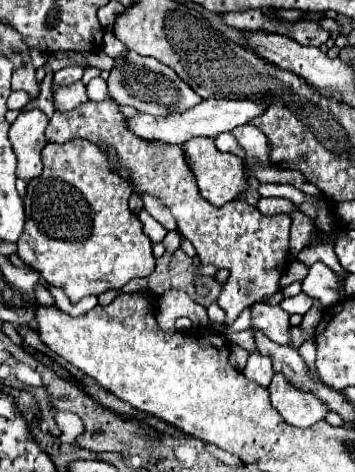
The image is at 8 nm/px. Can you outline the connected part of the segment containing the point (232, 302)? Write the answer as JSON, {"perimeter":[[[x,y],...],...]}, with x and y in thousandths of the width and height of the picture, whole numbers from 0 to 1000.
{"perimeter":[[[315,212],[237,216],[197,237],[152,237],[152,246],[141,250],[141,263],[130,271],[130,297],[175,305],[175,301],[192,301],[208,292],[242,292],[265,305],[310,301],[332,318],[338,343],[366,364],[372,386],[400,407],[417,407],[417,411],[434,411],[439,419],[451,419],[462,428],[462,436],[490,453],[490,462],[501,470],[507,500],[530,504],[546,517],[558,551],[569,559],[603,559],[608,568],[648,568],[648,589],[625,606],[625,619],[614,631],[614,648],[637,661],[631,686],[648,691],[693,648],[704,648],[710,640],[721,640],[744,627],[783,619],[783,593],[811,564],[811,508],[817,508],[817,475],[823,475],[817,458],[811,453],[744,458],[727,449],[727,441],[693,432],[687,424],[642,428],[631,436],[603,436],[603,432],[580,428],[558,411],[558,394],[546,386],[546,373],[535,369],[535,356],[524,356],[524,347],[518,347],[524,339],[518,339],[513,314],[507,309],[434,309],[434,301],[400,301],[394,292],[377,292],[377,284],[366,284],[366,275],[355,275],[355,267],[344,267],[344,250],[349,246],[344,246],[332,220]]]}

